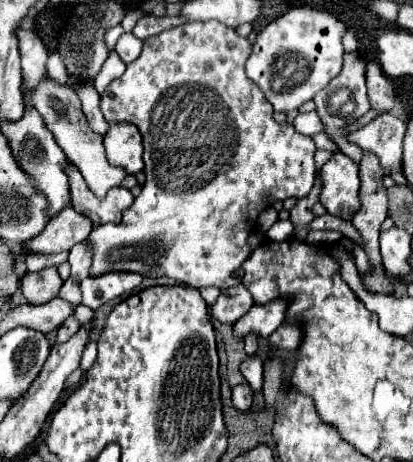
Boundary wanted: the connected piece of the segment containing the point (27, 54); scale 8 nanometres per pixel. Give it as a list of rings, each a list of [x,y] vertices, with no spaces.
[[[17,28],[19,38],[19,54],[21,54],[21,68],[23,68],[23,84],[29,84],[33,88],[41,82],[41,76],[45,74],[45,62],[47,62],[47,50],[43,48],[43,42],[37,38],[33,30]]]

